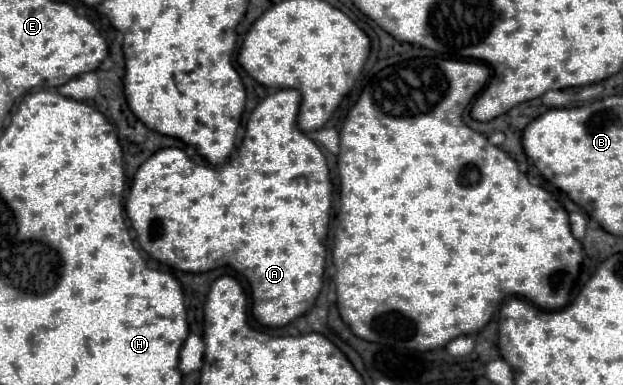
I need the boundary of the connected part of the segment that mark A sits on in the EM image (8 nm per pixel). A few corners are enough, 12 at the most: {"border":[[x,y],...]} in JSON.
{"border":[[279,89],[237,157],[151,155],[125,201],[157,261],[243,275],[261,325],[321,291],[331,177]]}

